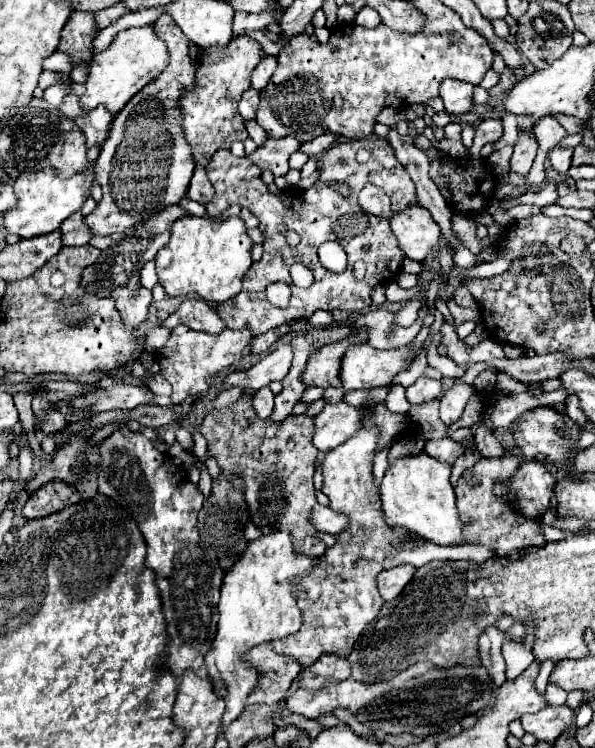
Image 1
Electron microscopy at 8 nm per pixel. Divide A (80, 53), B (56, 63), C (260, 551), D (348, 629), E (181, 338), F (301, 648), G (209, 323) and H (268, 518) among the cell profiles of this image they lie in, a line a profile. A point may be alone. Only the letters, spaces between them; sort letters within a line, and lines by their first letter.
A
B
C
D F
E
G
H

